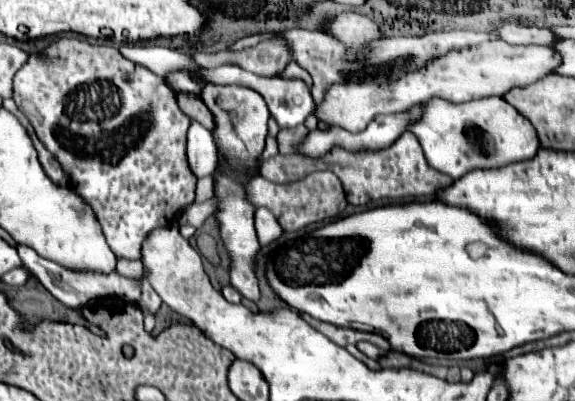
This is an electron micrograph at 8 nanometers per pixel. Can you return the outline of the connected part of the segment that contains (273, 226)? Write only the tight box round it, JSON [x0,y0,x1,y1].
[256,207,284,245]

